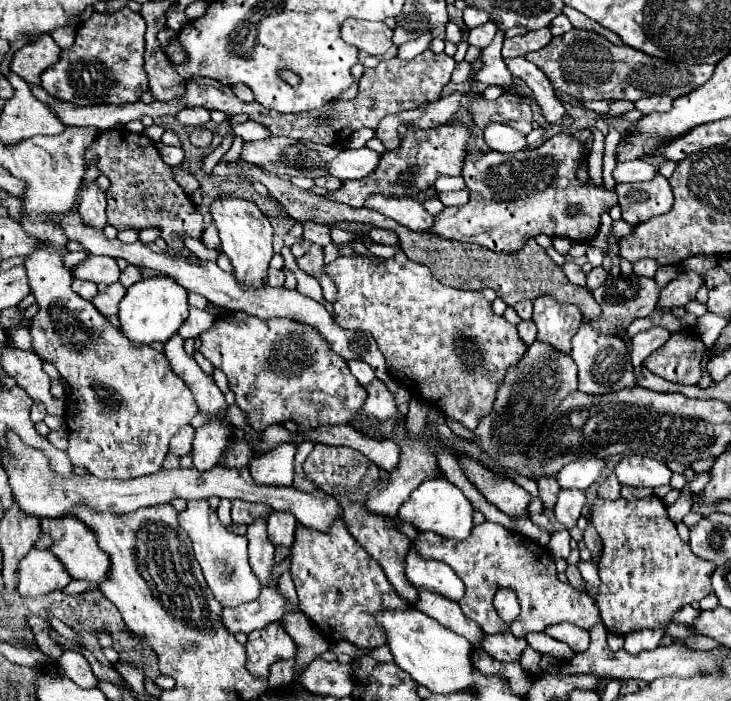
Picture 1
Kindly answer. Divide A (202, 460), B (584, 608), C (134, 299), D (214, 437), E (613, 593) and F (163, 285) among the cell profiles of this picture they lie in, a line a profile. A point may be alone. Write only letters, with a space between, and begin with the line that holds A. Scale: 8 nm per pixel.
A D
B
C F
E

